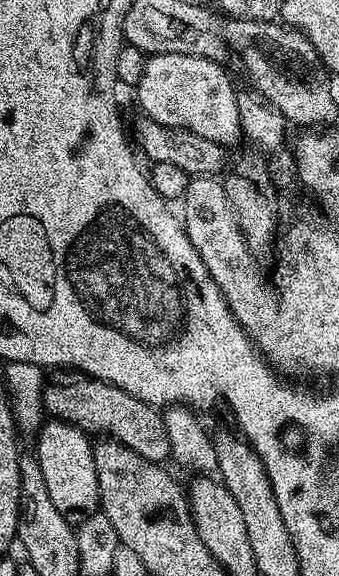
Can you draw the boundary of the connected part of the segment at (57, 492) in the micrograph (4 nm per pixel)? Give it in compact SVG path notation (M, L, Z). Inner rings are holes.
M47 420L39 427L37 441L39 443L33 447L33 453L39 459L45 488L49 488L49 497L53 499L57 512L68 516L86 516L98 511L99 485L92 439L68 422Z

